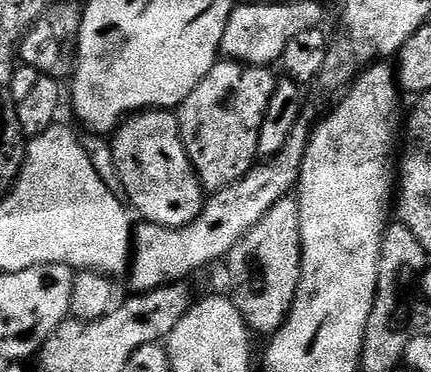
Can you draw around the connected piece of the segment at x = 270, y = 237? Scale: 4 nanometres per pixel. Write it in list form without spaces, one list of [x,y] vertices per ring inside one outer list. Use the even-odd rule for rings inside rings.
[[[296,195],[284,196],[253,229],[229,251],[227,265],[229,264],[229,288],[233,304],[239,310],[239,314],[245,319],[250,333],[257,332],[264,338],[272,337],[278,332],[285,319],[289,317],[291,306],[295,302],[295,294],[299,290],[299,278],[301,277],[301,231],[299,230],[299,206]]]

